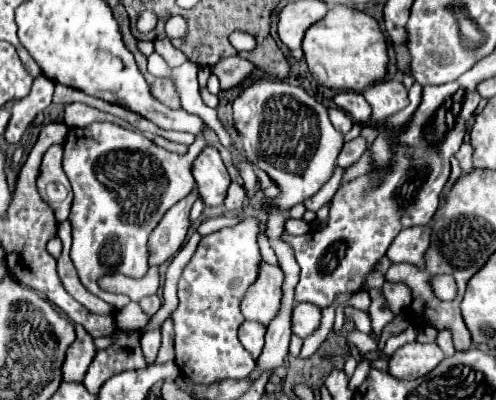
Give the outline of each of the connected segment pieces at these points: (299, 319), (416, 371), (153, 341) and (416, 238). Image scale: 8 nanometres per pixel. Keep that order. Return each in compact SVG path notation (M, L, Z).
M296 304L294 312L292 312L292 334L300 336L304 340L306 336L310 336L312 332L318 330L320 320L322 320L322 314L316 306Z
M412 342L390 356L390 374L400 380L414 380L432 372L444 360L436 344Z
M152 330L152 332L144 332L142 334L142 350L144 350L144 360L146 364L154 364L158 348L160 348L160 330Z
M432 224L402 230L398 238L392 242L386 256L390 258L392 264L406 262L416 266L418 270L424 270L426 266L424 254L428 252L428 246L430 246L430 234L432 234Z

